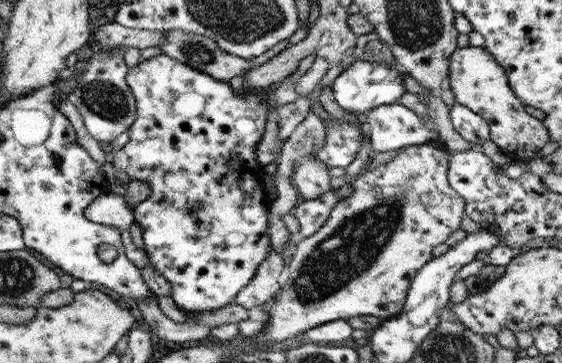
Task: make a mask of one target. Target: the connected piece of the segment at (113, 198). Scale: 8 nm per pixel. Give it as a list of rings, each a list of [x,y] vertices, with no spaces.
[[[111,192],[94,198],[84,211],[84,216],[93,223],[115,226],[127,230],[128,226],[135,222],[133,211],[126,203],[124,196],[118,196]]]

